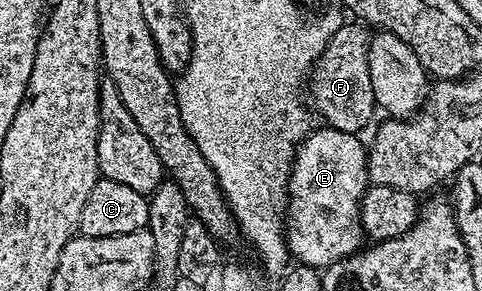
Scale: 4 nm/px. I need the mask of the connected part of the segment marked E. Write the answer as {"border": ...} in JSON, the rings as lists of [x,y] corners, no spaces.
{"border":[[[331,128],[313,129],[312,133],[296,148],[292,170],[288,174],[286,191],[286,217],[283,219],[283,240],[288,245],[289,255],[299,265],[323,268],[350,256],[361,249],[365,241],[360,229],[360,198],[368,189],[368,156],[365,143],[350,132]]]}

